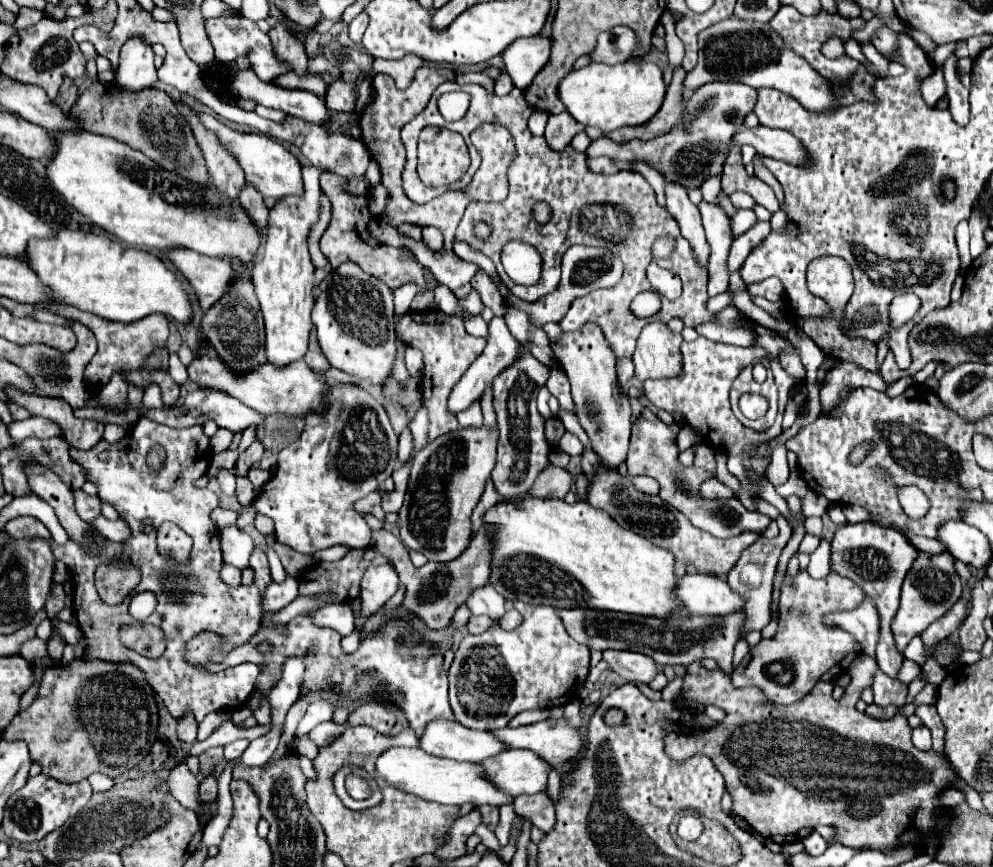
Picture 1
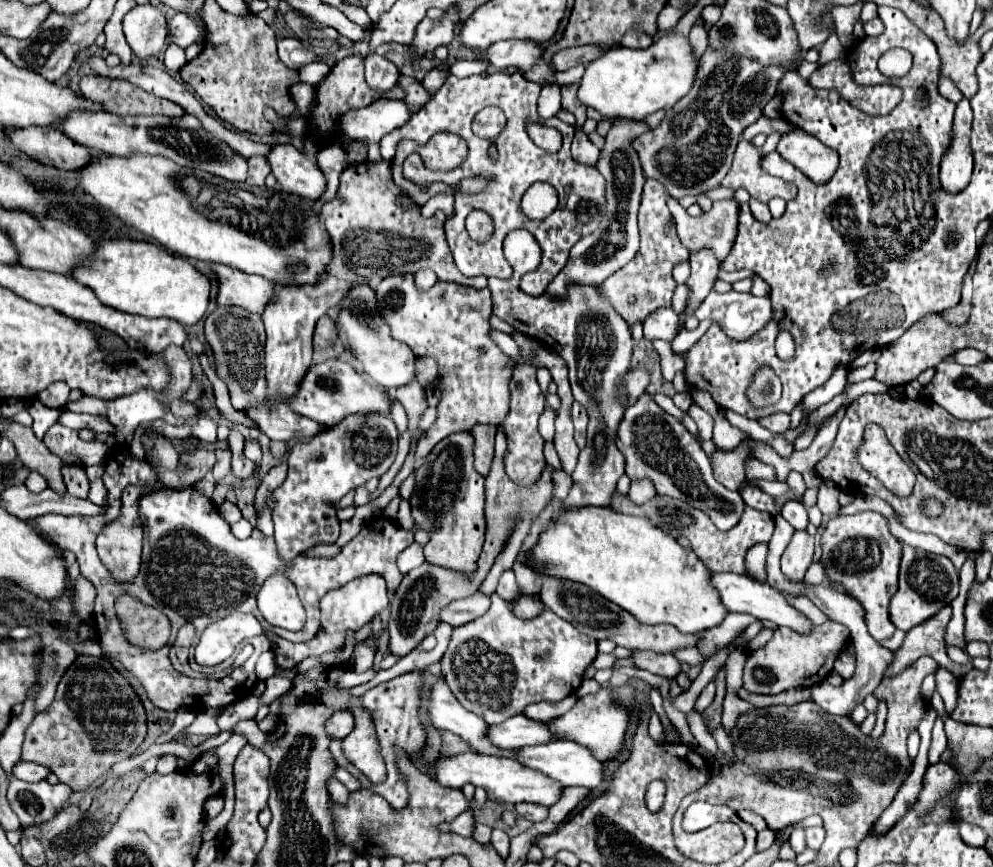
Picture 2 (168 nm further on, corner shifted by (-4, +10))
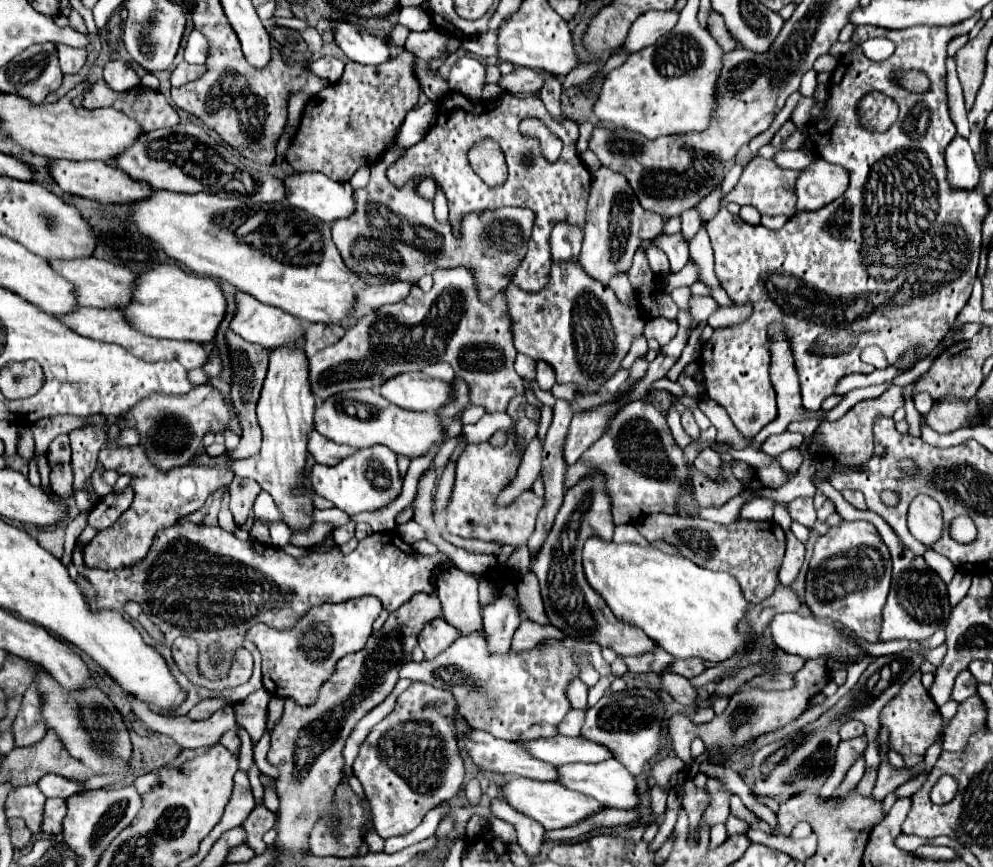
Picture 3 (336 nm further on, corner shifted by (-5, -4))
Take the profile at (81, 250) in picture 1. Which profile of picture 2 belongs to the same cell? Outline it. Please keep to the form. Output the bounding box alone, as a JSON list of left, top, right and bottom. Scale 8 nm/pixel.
[74,240,210,324]

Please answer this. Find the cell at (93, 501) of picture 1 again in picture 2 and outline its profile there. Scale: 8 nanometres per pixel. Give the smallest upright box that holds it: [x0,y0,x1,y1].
[62,464,90,498]

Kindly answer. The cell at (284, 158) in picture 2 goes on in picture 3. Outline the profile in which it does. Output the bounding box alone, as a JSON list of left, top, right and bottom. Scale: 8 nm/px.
[283,172,353,224]

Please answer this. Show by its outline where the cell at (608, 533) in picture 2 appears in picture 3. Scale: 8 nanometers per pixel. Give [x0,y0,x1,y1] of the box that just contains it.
[583,536,751,664]

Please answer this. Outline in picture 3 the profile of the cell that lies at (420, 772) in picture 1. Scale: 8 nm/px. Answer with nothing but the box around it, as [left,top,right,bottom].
[499,778,601,830]

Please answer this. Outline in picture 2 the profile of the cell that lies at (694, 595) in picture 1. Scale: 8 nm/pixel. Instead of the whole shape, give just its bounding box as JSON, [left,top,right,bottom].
[712,574,812,634]

